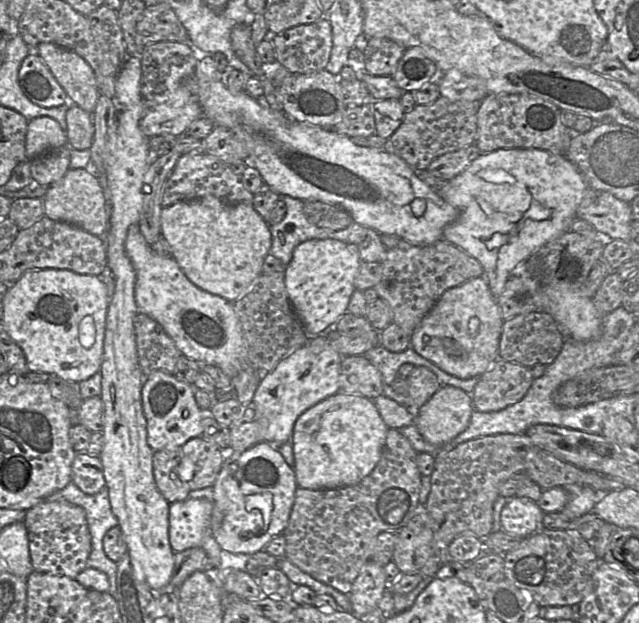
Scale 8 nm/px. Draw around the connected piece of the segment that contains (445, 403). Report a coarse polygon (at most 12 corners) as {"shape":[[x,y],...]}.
{"shape":[[442,385],[414,425],[443,447],[468,427],[470,394]]}

